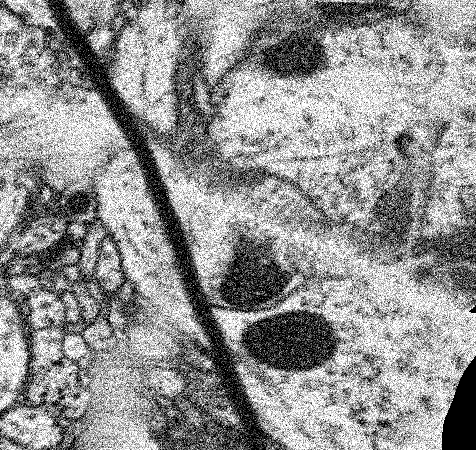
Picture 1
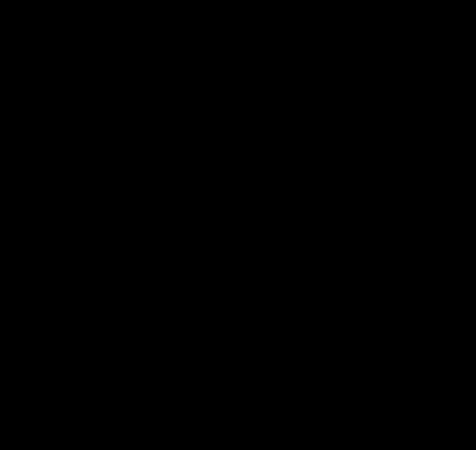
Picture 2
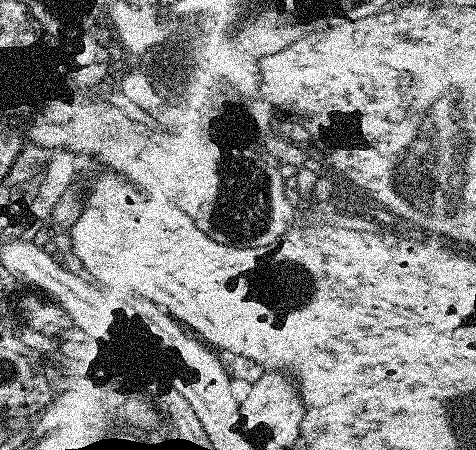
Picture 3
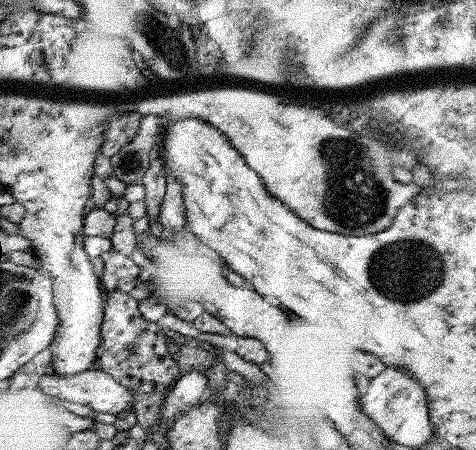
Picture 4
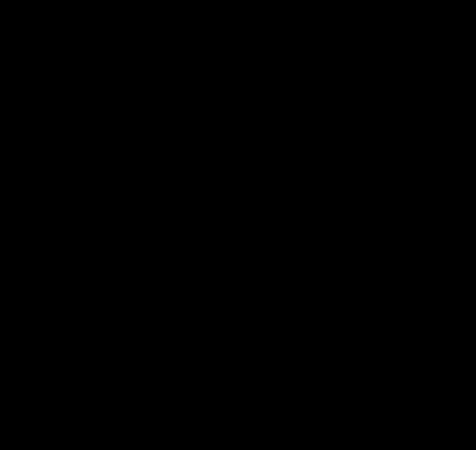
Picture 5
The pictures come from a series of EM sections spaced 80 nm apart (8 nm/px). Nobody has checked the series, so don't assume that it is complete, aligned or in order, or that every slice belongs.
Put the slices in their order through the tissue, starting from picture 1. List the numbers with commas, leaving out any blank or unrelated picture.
1, 4, 3

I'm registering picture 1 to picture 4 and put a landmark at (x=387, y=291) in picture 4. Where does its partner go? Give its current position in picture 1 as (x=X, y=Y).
(x=266, y=355)

